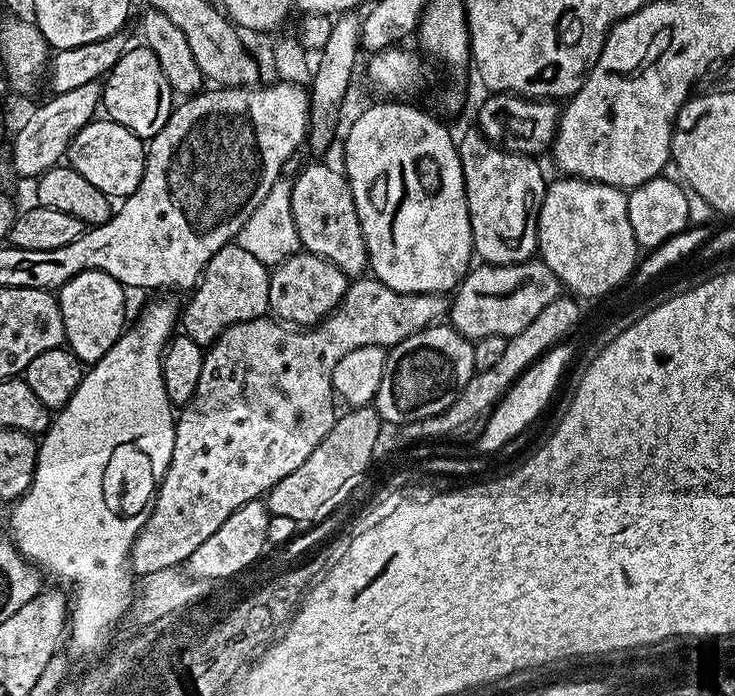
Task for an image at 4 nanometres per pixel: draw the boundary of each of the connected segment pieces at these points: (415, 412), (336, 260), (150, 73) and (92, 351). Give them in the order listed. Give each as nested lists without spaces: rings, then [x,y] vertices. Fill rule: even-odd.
[[[437,322],[387,349],[386,370],[374,401],[381,421],[403,426],[445,412],[476,372],[472,345],[456,328]]]
[[[312,164],[294,176],[292,213],[303,251],[330,261],[349,278],[363,277],[369,271],[366,238],[362,234],[362,222],[358,222],[354,194],[339,167]]]
[[[137,46],[125,50],[102,85],[102,112],[107,119],[126,126],[126,130],[145,142],[151,141],[158,130],[166,126],[174,107],[174,93],[170,82],[166,82],[166,74],[162,74],[162,66],[158,66],[158,58],[154,58],[149,48]]]
[[[98,270],[80,272],[58,289],[64,339],[70,351],[85,365],[97,364],[126,330],[124,295],[126,289],[123,284],[110,278],[110,274]]]

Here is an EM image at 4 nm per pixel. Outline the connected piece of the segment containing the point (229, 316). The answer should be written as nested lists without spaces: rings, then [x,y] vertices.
[[[233,242],[218,250],[214,258],[210,258],[208,267],[199,284],[196,285],[188,305],[182,308],[182,332],[189,336],[198,346],[207,349],[215,344],[216,339],[230,326],[241,324],[247,320],[258,320],[269,315],[268,299],[270,286],[269,268],[254,254],[242,250],[239,242]]]

